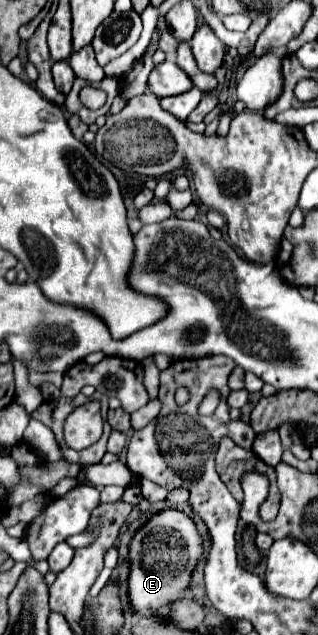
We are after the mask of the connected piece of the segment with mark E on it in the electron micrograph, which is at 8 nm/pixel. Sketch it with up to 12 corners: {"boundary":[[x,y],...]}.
{"boundary":[[177,509],[135,533],[133,609],[185,597],[201,535]]}

